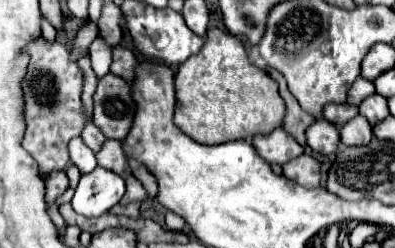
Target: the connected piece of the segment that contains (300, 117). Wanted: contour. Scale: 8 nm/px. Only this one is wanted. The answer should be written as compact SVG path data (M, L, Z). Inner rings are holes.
M265 68L267 70L267 74L273 78L273 80L277 80L277 84L279 84L279 94L281 94L281 98L285 100L285 106L287 106L287 114L285 114L285 118L283 118L283 128L285 128L285 132L289 132L301 146L305 146L305 130L309 128L309 124L311 122L315 122L315 118L311 116L311 114L307 114L301 106L299 106L299 102L291 96L291 92L289 92L289 88L287 88L287 80L283 78L283 74L279 74L277 70L273 70L273 68Z

